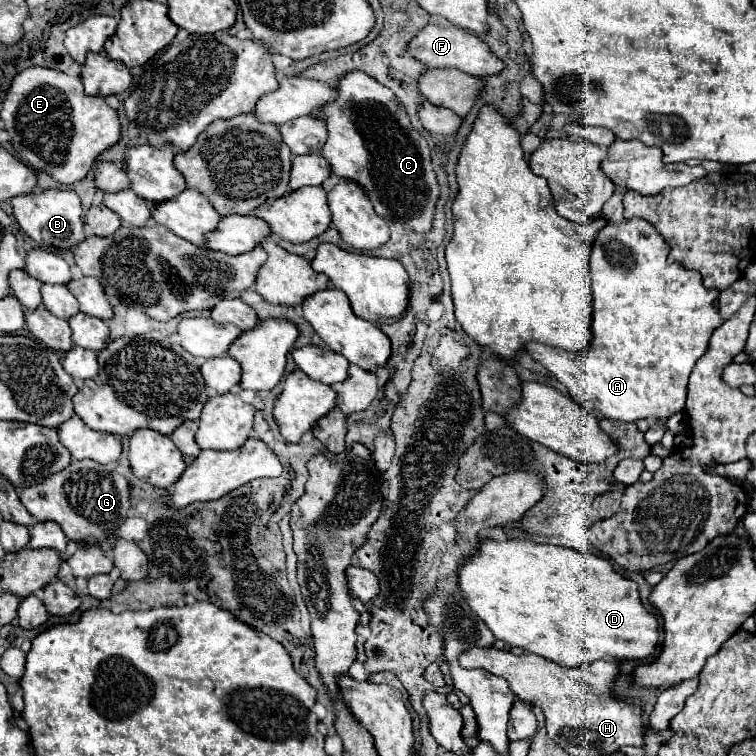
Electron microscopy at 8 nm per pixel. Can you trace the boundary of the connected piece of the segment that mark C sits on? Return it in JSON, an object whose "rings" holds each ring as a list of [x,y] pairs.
{"rings":[[[353,71],[339,79],[335,103],[321,107],[317,115],[327,121],[329,137],[321,155],[331,163],[333,173],[361,185],[379,217],[399,221],[417,233],[429,233],[441,187],[431,167],[429,145],[413,129],[393,91],[369,75]]]}

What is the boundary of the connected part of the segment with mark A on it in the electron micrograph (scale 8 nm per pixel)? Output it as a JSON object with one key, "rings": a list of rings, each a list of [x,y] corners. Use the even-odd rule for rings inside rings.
{"rings":[[[643,219],[609,223],[603,227],[591,247],[591,279],[593,279],[593,343],[589,353],[569,353],[559,347],[529,343],[527,353],[539,361],[555,379],[559,379],[569,395],[587,407],[603,413],[607,419],[639,421],[669,419],[685,409],[687,379],[697,359],[709,349],[711,333],[721,327],[723,317],[713,305],[715,289],[701,285],[697,271],[683,265],[667,263],[669,245],[657,229]]]}

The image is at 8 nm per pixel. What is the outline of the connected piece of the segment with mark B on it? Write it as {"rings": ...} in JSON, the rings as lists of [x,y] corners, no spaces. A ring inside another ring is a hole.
{"rings":[[[47,189],[47,191],[29,193],[29,195],[19,195],[11,199],[11,207],[21,229],[39,245],[47,245],[53,249],[71,249],[85,239],[83,207],[75,191]]]}

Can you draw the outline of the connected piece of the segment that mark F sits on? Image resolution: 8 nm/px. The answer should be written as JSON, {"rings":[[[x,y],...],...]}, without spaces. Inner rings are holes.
{"rings":[[[433,23],[427,25],[425,29],[421,29],[421,33],[417,37],[411,39],[409,53],[415,59],[419,59],[421,63],[425,63],[429,69],[453,67],[453,69],[465,71],[475,77],[491,77],[491,75],[497,75],[505,67],[505,63],[491,53],[491,49],[485,41],[481,41],[477,35],[473,35],[465,29],[453,27],[453,25],[433,25]]]}

